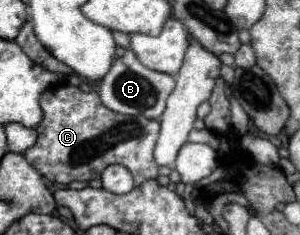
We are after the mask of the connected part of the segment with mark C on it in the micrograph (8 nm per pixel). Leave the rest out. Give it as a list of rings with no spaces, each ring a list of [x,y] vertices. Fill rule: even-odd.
[[[68,84],[48,88],[42,94],[40,104],[44,120],[36,128],[36,144],[24,152],[24,158],[44,178],[58,184],[70,184],[74,180],[90,182],[100,178],[102,170],[110,164],[126,166],[136,184],[158,176],[158,166],[152,156],[160,130],[158,120],[114,114],[100,102],[96,92],[82,92],[78,86]]]

